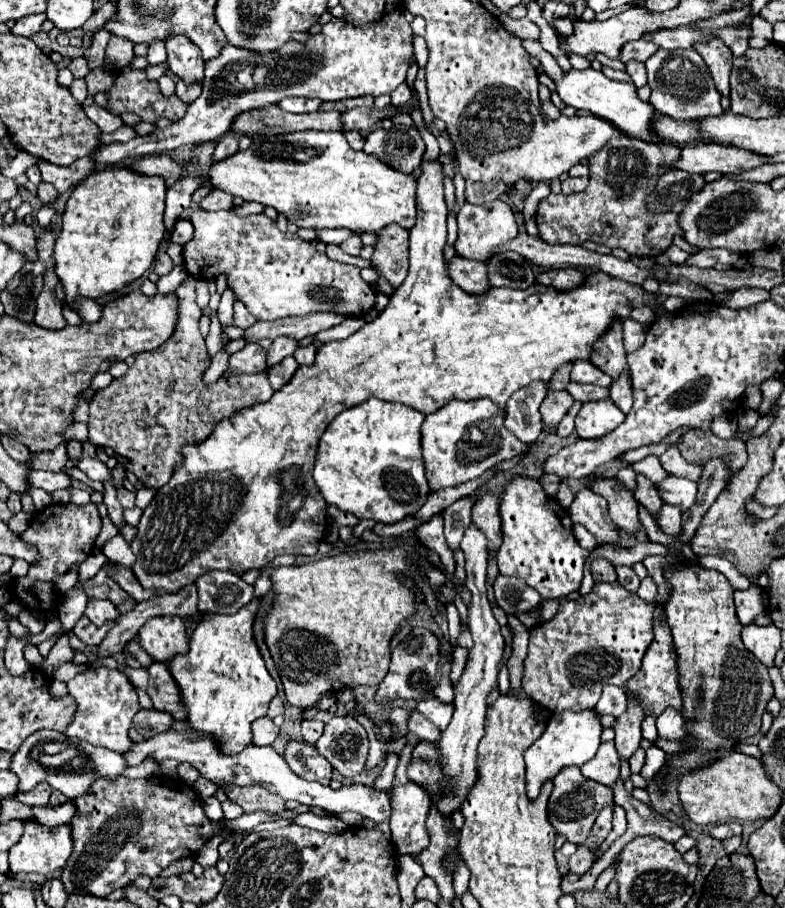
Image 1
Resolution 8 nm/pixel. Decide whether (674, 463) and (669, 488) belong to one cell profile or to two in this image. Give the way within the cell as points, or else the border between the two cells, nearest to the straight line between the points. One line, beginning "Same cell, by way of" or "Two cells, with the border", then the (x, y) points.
Two cells, with the border (670, 475), (685, 477), (691, 479), (692, 481), (695, 481), (698, 484)

